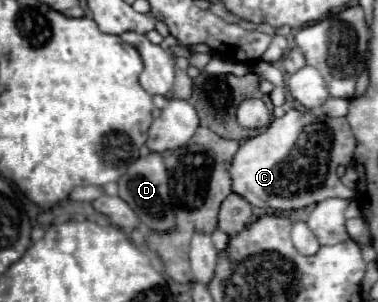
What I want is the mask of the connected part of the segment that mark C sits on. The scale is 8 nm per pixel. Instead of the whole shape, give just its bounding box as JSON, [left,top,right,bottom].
[229,108,355,210]

